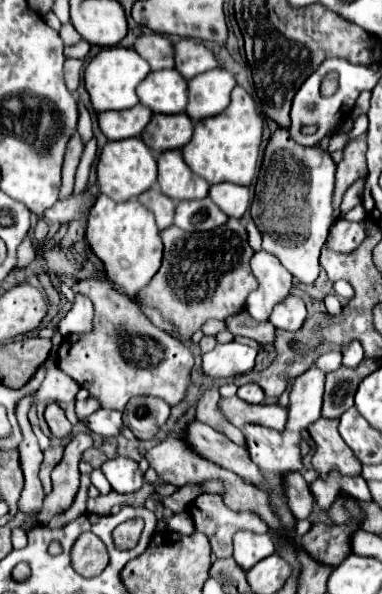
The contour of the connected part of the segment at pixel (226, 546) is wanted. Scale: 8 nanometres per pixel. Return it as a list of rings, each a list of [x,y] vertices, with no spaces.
[[[199,495],[195,501],[189,503],[187,513],[193,519],[195,531],[201,531],[209,537],[213,555],[217,559],[231,557],[233,545],[231,537],[239,529],[249,529],[249,531],[259,531],[267,533],[269,525],[251,511],[231,511],[221,495]]]

